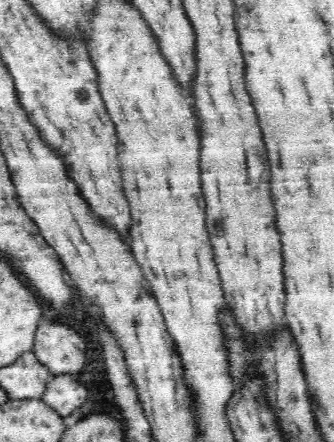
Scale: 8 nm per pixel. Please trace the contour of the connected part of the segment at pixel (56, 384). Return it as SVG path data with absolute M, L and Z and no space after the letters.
M75 375L51 377L47 391L43 394L43 403L55 409L61 417L69 417L87 401L85 387L75 379Z

